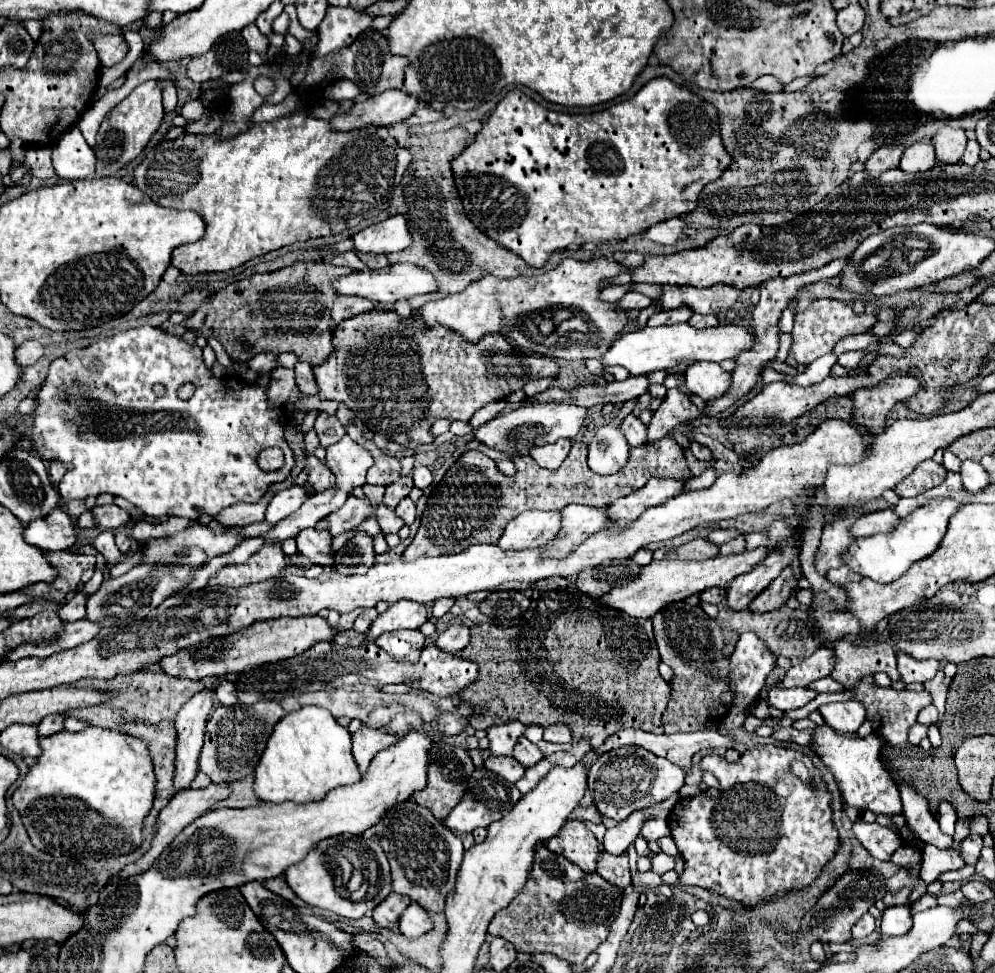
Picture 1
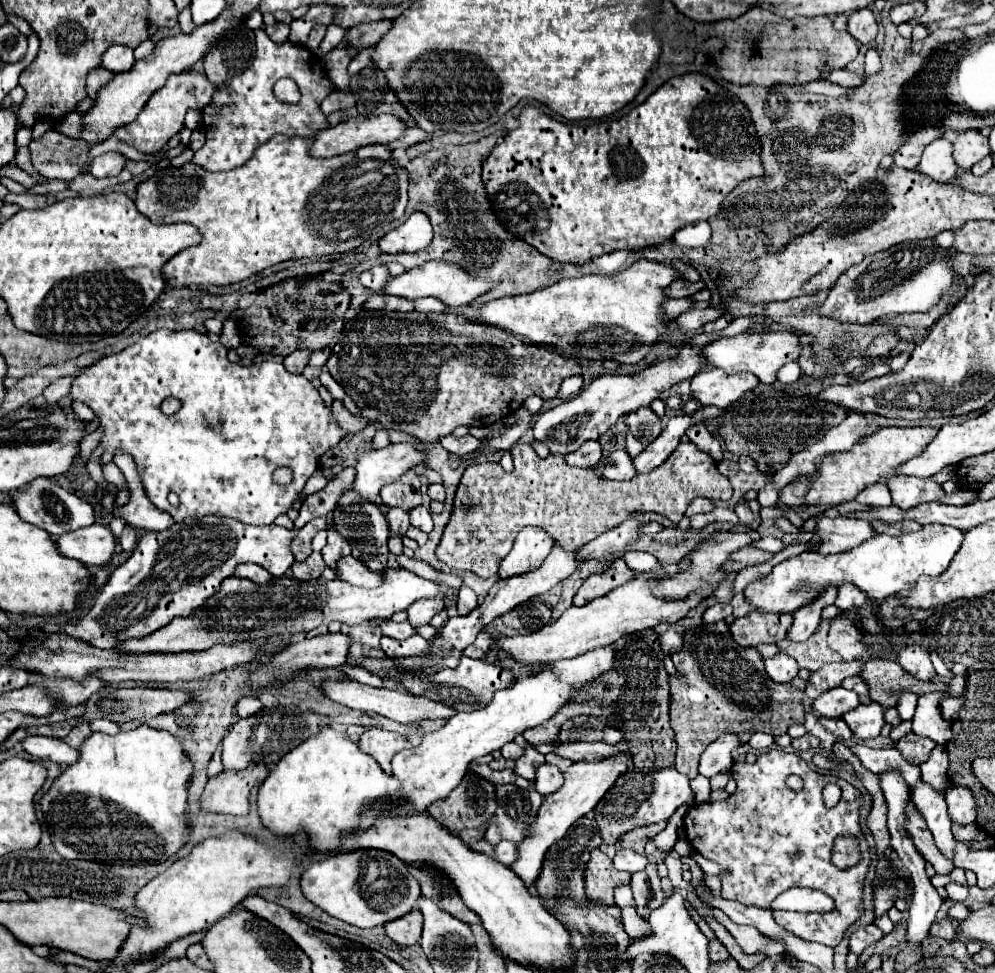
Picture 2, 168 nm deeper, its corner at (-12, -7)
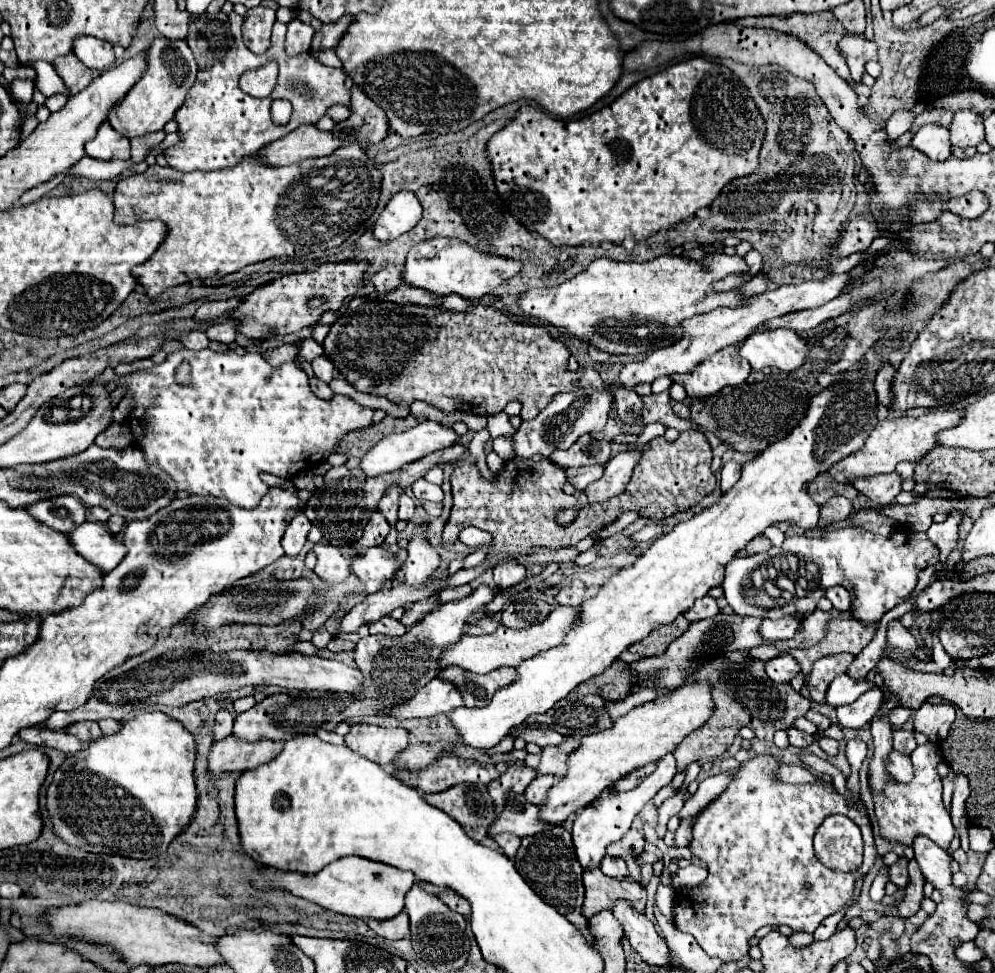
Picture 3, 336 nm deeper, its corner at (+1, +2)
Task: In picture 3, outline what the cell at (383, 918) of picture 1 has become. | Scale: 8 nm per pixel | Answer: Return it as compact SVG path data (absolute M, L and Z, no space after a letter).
M401 912L395 916L395 920L369 920L367 922L373 932L387 940L401 940L409 934L409 916L407 912Z

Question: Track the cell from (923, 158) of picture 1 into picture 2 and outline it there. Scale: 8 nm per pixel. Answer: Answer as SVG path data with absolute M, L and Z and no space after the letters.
M942 139L932 141L924 153L922 153L922 161L916 167L916 171L920 171L922 175L926 175L928 179L936 181L936 183L948 183L956 177L958 167L952 159L952 143Z

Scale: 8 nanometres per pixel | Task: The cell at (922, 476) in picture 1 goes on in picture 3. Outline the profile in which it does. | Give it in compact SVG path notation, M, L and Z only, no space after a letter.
M877 474L871 478L861 478L851 484L861 494L865 494L873 504L891 504L895 496L901 492L901 478L899 474Z

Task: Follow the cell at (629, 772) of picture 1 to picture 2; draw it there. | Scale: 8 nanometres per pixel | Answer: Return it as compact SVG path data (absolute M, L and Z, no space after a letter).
M674 767L654 769L654 771L630 769L618 777L616 785L608 789L608 793L602 797L600 805L596 805L594 811L602 839L606 843L616 843L622 833L668 819L680 805L694 805L694 803L696 799L690 789L690 779L678 773Z

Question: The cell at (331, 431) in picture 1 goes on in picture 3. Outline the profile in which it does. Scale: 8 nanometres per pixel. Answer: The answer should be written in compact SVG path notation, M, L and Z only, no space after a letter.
M309 378L309 386L311 386L311 392L315 392L315 396L319 396L319 398L323 398L323 400L329 400L331 396L333 396L333 392L331 392L331 388L323 382L323 380L319 380L319 378Z

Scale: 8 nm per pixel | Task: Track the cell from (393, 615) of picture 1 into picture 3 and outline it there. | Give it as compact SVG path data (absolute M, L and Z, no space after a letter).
M419 526L413 530L413 536L407 546L407 560L403 570L395 576L395 580L405 584L423 584L427 582L439 566L439 554L427 540L427 526Z

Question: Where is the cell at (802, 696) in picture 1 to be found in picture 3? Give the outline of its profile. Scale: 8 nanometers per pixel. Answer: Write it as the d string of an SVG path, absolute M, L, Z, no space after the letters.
M841 674L831 682L831 686L827 690L827 704L835 706L835 708L843 706L843 704L851 704L861 694L865 694L867 690L871 690L875 686L877 684L873 684L869 678L851 678L849 674Z

